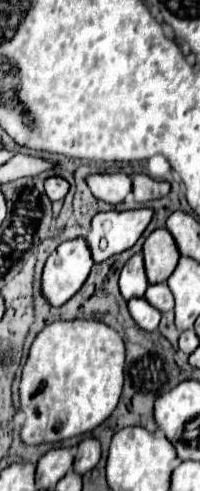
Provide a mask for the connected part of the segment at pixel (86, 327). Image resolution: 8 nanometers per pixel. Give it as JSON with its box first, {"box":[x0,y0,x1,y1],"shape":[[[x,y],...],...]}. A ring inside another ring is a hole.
{"box":[21,319,125,445],"shape":[[[73,319],[55,321],[47,325],[31,345],[27,363],[23,365],[21,379],[21,411],[25,413],[25,423],[21,427],[21,439],[29,445],[57,443],[101,425],[117,407],[123,381],[125,381],[125,343],[119,331],[97,319]]]}

